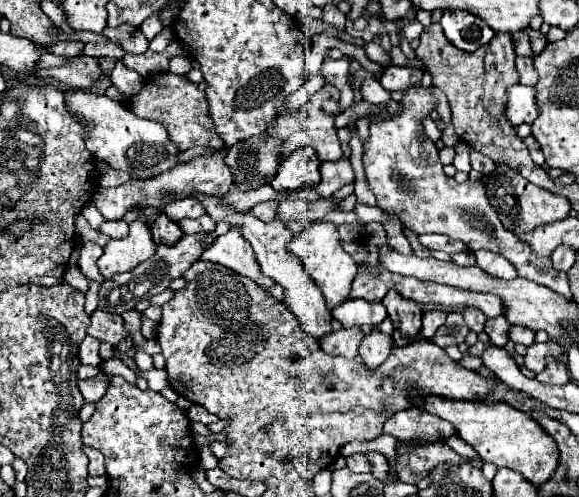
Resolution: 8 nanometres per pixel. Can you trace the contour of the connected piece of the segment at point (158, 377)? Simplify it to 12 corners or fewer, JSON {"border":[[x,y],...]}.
{"border":[[138,370],[148,388],[160,392],[168,386],[166,370]]}

